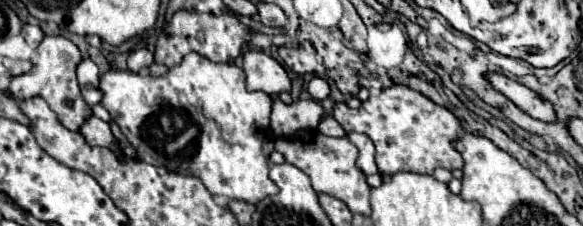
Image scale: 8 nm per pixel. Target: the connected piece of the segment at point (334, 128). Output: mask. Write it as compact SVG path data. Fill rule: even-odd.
M324 118L320 124L318 124L318 130L326 136L346 136L344 128L334 120L334 118Z

